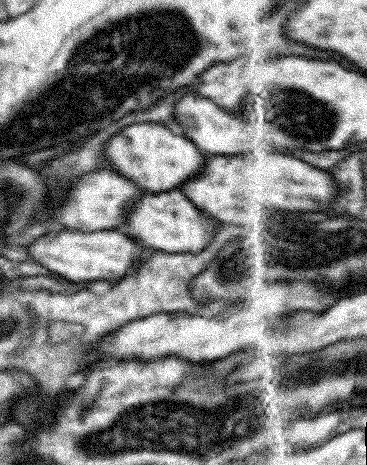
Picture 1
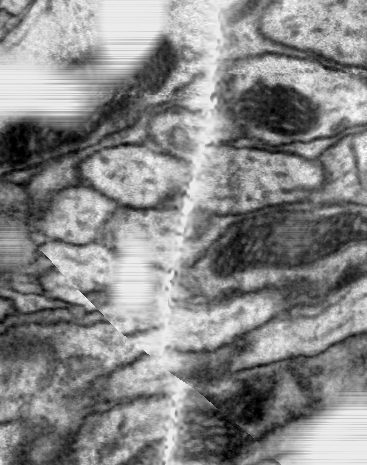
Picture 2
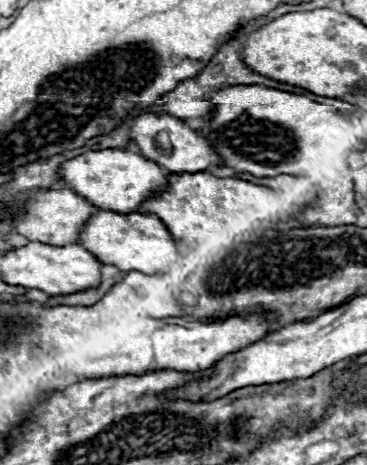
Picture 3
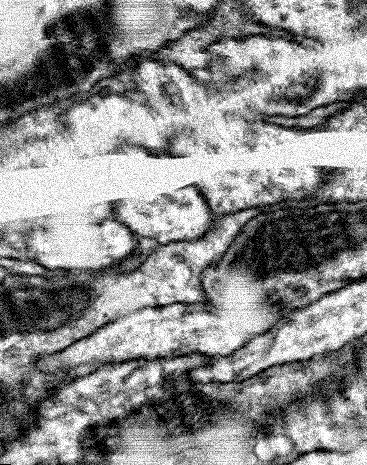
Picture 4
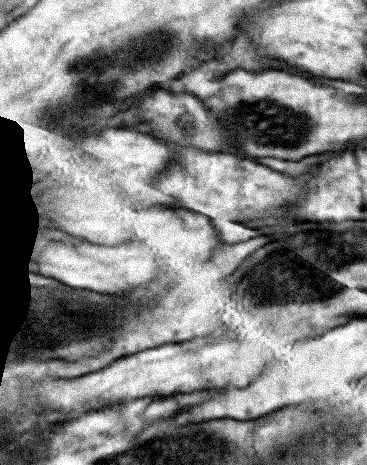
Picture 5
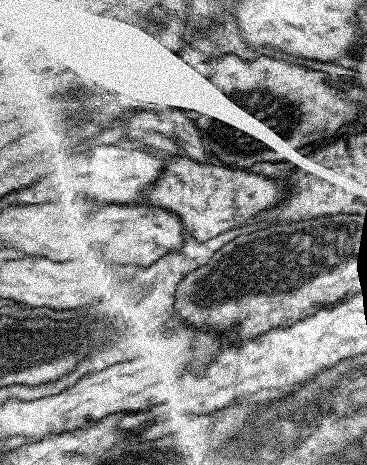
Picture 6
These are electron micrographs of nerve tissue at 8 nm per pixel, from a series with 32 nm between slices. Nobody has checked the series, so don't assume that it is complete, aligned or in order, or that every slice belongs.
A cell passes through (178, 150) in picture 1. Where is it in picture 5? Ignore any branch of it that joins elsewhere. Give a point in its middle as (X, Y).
(126, 162)

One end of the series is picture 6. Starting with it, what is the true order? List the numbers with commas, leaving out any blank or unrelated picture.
6, 5, 4, 3, 2, 1

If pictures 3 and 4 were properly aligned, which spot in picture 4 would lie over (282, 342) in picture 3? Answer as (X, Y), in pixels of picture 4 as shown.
(311, 317)

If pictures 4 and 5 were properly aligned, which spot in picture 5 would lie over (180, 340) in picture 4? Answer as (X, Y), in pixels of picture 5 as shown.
(196, 374)

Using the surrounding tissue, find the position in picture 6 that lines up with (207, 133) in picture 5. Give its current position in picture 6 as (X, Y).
(198, 146)

